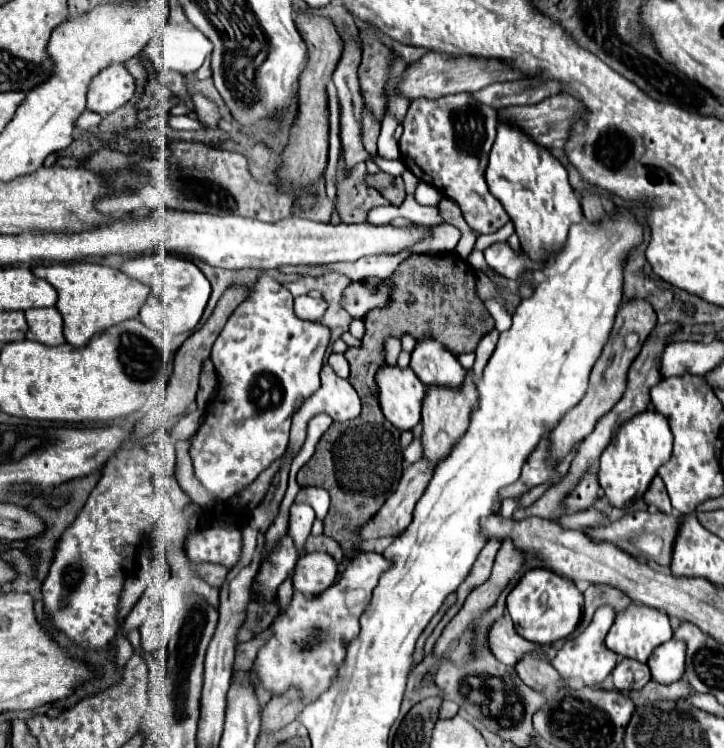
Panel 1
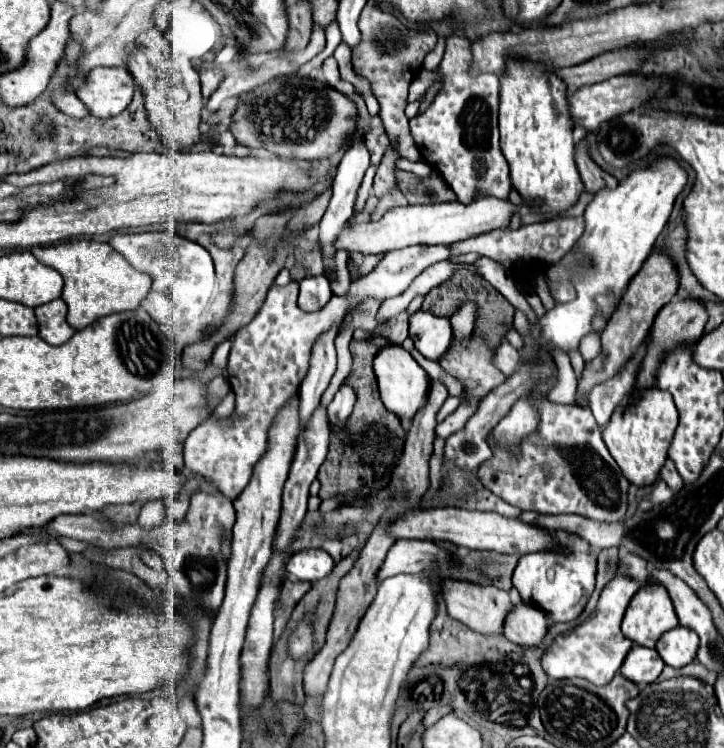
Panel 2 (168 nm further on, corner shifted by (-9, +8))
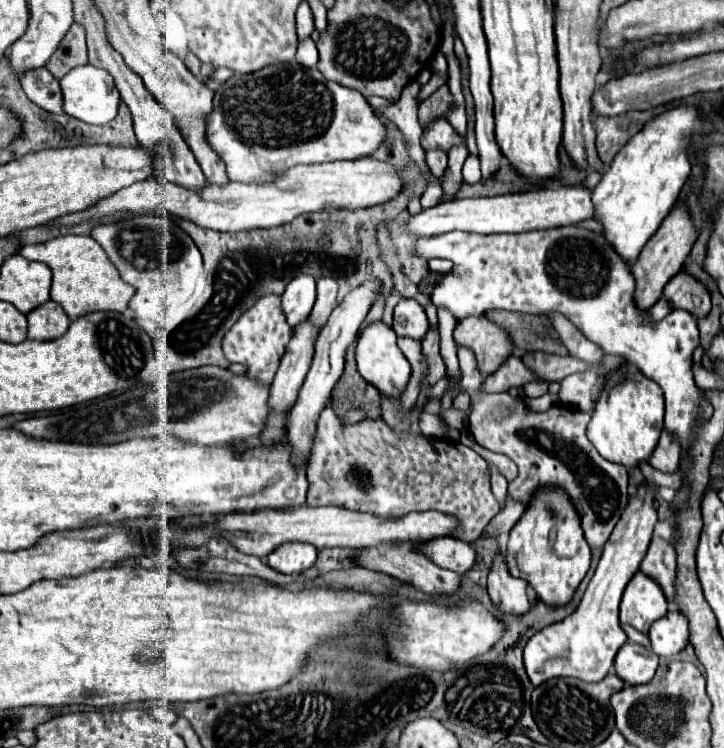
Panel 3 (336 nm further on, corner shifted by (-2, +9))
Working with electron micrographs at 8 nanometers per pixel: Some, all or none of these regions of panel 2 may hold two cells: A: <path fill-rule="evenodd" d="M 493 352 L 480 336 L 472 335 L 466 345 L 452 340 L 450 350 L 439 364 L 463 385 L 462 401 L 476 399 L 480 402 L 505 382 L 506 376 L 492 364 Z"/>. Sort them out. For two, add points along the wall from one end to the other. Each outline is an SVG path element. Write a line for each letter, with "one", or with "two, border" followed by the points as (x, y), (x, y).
A: one

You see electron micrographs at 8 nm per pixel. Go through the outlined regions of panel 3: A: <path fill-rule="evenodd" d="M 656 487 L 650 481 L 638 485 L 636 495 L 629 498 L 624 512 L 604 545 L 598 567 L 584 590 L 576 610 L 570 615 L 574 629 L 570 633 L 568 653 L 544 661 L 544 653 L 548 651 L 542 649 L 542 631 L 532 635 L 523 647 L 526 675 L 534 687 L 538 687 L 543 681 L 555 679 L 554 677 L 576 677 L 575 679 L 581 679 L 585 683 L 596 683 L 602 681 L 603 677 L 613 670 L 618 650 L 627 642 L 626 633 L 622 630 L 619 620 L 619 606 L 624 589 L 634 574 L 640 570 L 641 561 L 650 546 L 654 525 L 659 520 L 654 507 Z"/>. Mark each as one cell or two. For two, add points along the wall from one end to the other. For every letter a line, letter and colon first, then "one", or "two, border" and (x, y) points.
A: one

